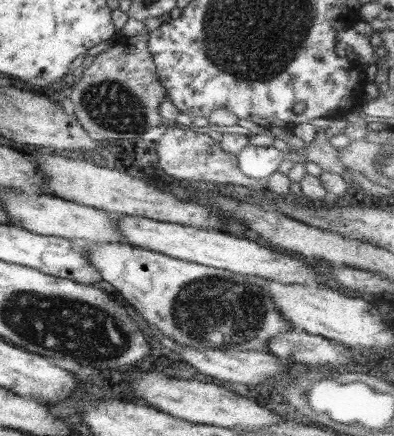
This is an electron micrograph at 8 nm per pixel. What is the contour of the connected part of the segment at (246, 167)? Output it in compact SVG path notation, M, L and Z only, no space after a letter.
M248 144L238 153L238 169L252 179L266 180L278 171L280 162L285 159L298 161L298 157L290 157L275 146L256 146Z

